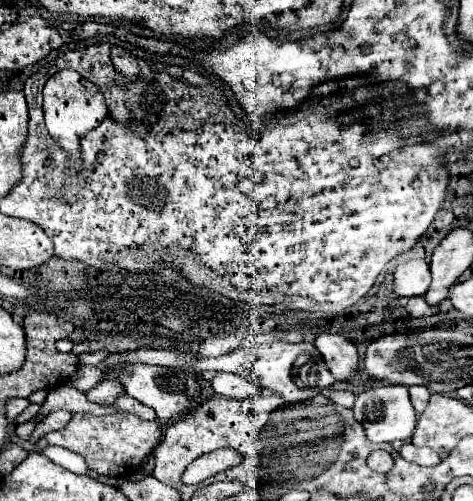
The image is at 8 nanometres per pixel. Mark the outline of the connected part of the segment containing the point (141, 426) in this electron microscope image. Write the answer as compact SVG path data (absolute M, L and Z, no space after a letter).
M118 412L112 416L92 416L92 414L74 414L72 420L58 432L46 434L50 446L60 446L70 452L78 452L88 468L106 474L106 476L130 476L140 468L142 458L160 444L162 430L158 422L140 420L134 414Z

